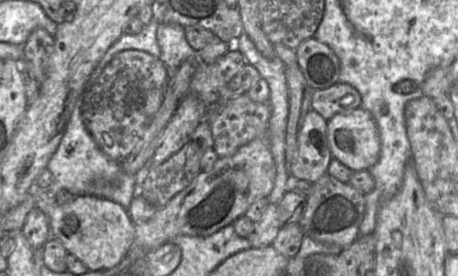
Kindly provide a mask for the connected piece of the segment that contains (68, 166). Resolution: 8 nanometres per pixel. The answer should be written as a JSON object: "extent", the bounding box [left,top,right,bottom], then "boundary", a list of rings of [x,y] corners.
{"extent":[47,92,149,210],"boundary":[[[83,92],[77,98],[60,143],[48,161],[47,168],[53,176],[49,191],[57,193],[65,189],[75,196],[94,195],[103,197],[128,210],[133,198],[134,187],[136,183],[144,182],[149,167],[143,167],[136,174],[127,174],[123,171],[121,162],[110,159],[99,148],[82,121],[82,102]]]}

